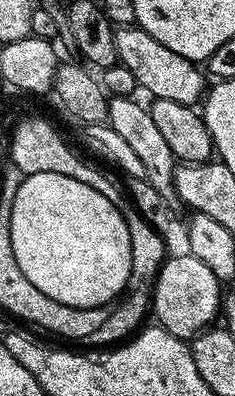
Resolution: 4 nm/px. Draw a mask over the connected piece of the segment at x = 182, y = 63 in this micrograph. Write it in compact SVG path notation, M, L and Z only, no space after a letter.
M126 25L115 30L116 35L116 59L117 62L145 89L152 93L155 99L174 99L174 103L195 106L205 96L206 84L204 77L206 73L197 62L190 59L182 59L154 39L146 30L139 25Z

